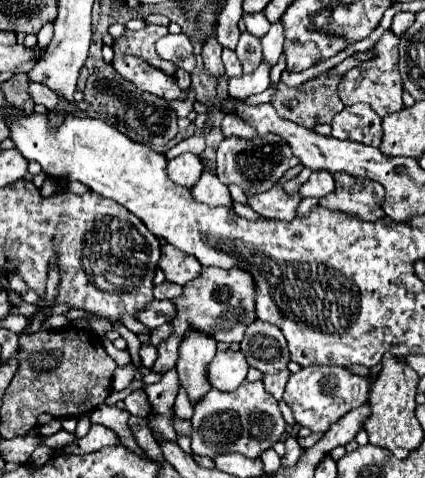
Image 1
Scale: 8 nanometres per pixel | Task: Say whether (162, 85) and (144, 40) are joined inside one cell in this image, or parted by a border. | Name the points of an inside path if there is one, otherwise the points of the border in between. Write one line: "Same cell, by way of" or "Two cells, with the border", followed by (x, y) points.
Two cells, with the border (116, 55), (137, 56), (141, 60), (145, 60), (153, 68), (161, 69), (164, 74), (174, 77)

